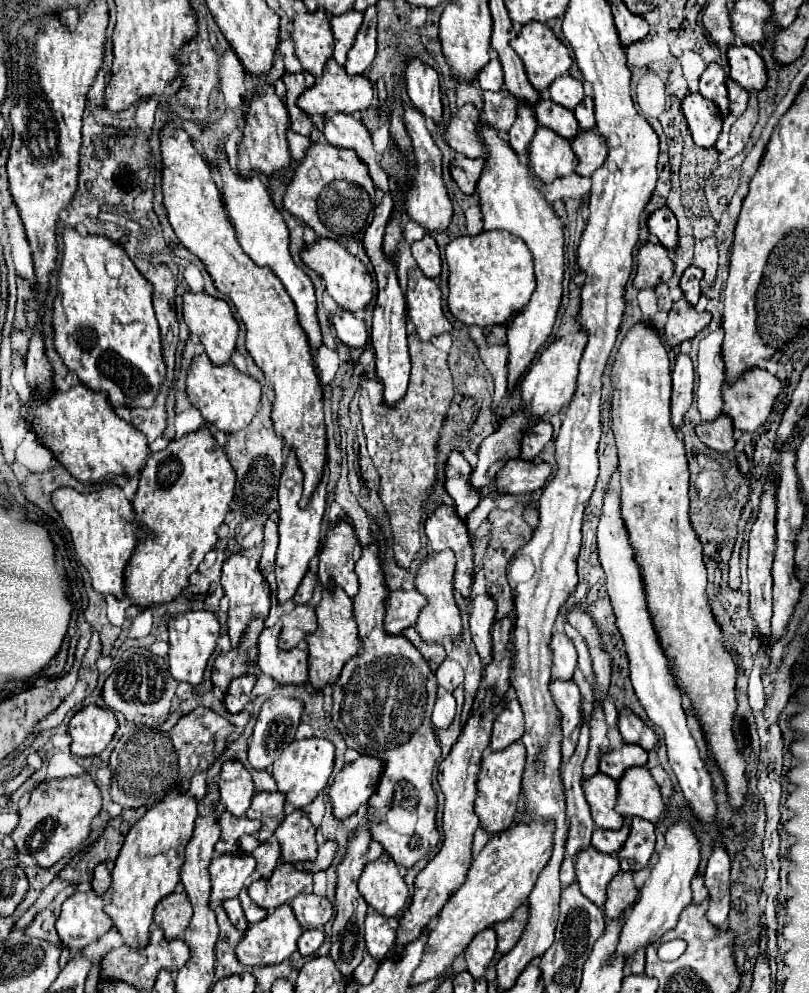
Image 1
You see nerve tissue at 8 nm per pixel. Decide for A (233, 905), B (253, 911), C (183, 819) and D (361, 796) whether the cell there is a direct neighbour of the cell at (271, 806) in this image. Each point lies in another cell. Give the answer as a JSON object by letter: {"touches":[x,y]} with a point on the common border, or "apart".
{"A":"apart","B":"apart","C":"apart","D":"apart"}

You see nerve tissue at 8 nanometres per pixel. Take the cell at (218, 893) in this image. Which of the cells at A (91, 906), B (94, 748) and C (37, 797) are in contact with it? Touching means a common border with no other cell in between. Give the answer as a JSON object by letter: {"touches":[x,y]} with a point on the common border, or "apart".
{"A":"apart","B":"apart","C":"apart"}

